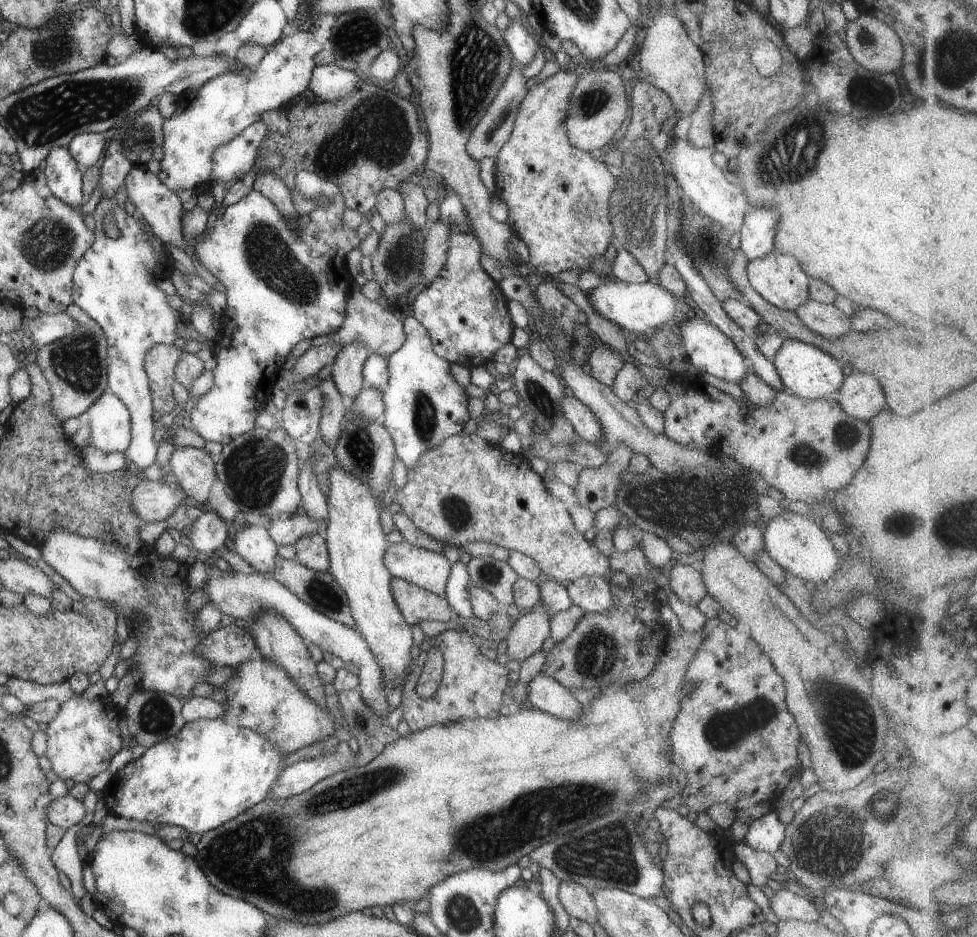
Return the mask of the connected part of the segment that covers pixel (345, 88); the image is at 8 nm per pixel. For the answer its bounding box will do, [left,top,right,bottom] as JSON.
[309,63,361,101]

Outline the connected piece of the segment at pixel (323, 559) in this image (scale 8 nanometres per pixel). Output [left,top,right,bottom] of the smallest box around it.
[294,534,330,572]

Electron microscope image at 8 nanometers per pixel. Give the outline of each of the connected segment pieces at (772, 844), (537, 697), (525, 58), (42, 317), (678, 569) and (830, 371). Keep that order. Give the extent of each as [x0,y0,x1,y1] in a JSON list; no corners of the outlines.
[[744,809,786,855],[527,671,583,720],[503,19,542,68],[20,312,77,347],[668,563,707,606],[772,339,845,400]]

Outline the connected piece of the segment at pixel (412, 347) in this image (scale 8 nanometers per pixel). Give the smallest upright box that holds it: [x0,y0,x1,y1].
[381,314,471,469]

